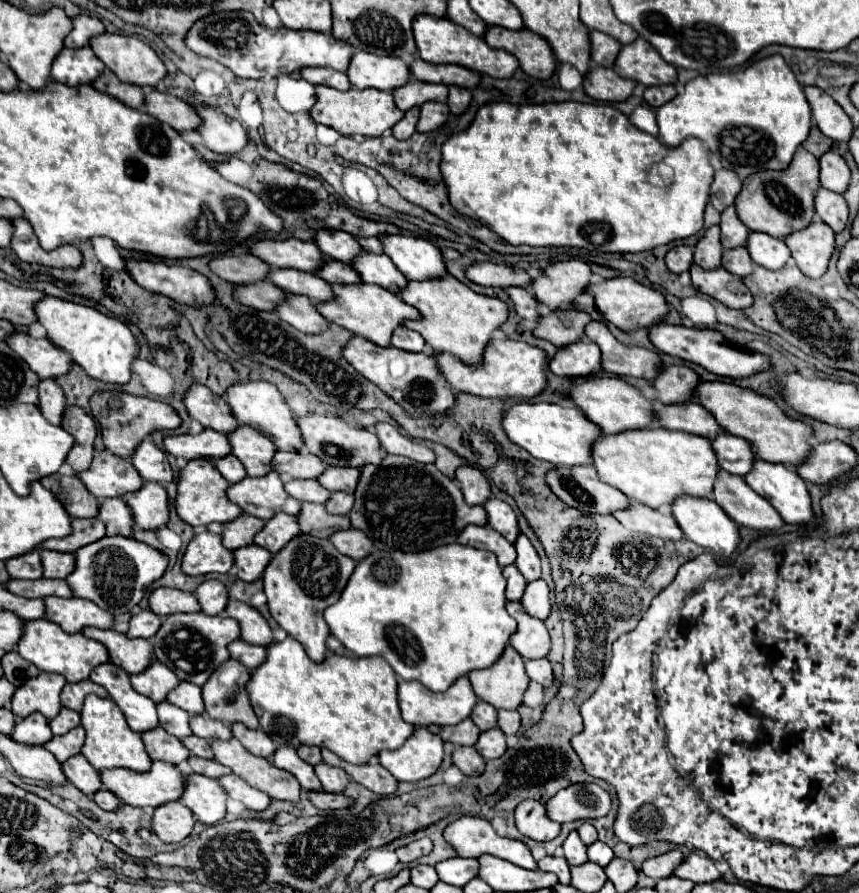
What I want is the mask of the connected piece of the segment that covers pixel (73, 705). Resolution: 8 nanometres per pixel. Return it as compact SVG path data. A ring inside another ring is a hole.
M90 679L86 681L80 681L80 683L66 683L62 693L60 693L60 699L62 699L62 705L68 707L68 709L74 709L74 711L80 711L82 709L82 703L84 703L84 697L88 693L96 693L98 697L108 697L106 689L92 683Z

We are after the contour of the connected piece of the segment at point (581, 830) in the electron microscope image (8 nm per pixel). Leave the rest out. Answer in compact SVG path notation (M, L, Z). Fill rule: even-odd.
M588 821L578 827L578 835L580 835L580 839L582 839L586 845L592 845L592 843L598 839L598 833L596 833L594 825L588 823Z

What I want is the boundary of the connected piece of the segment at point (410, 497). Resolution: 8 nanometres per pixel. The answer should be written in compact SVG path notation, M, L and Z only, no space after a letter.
M386 455L380 465L364 465L356 487L356 503L348 513L352 527L362 529L382 551L424 551L454 543L466 525L486 525L482 505L466 505L460 487L432 463Z

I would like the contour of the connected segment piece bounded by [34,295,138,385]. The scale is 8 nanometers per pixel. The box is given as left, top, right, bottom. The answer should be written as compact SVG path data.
M44 295L44 299L36 303L34 311L38 321L46 327L48 339L70 353L72 361L78 363L90 377L106 383L128 383L130 363L138 355L138 343L124 321L52 295Z

